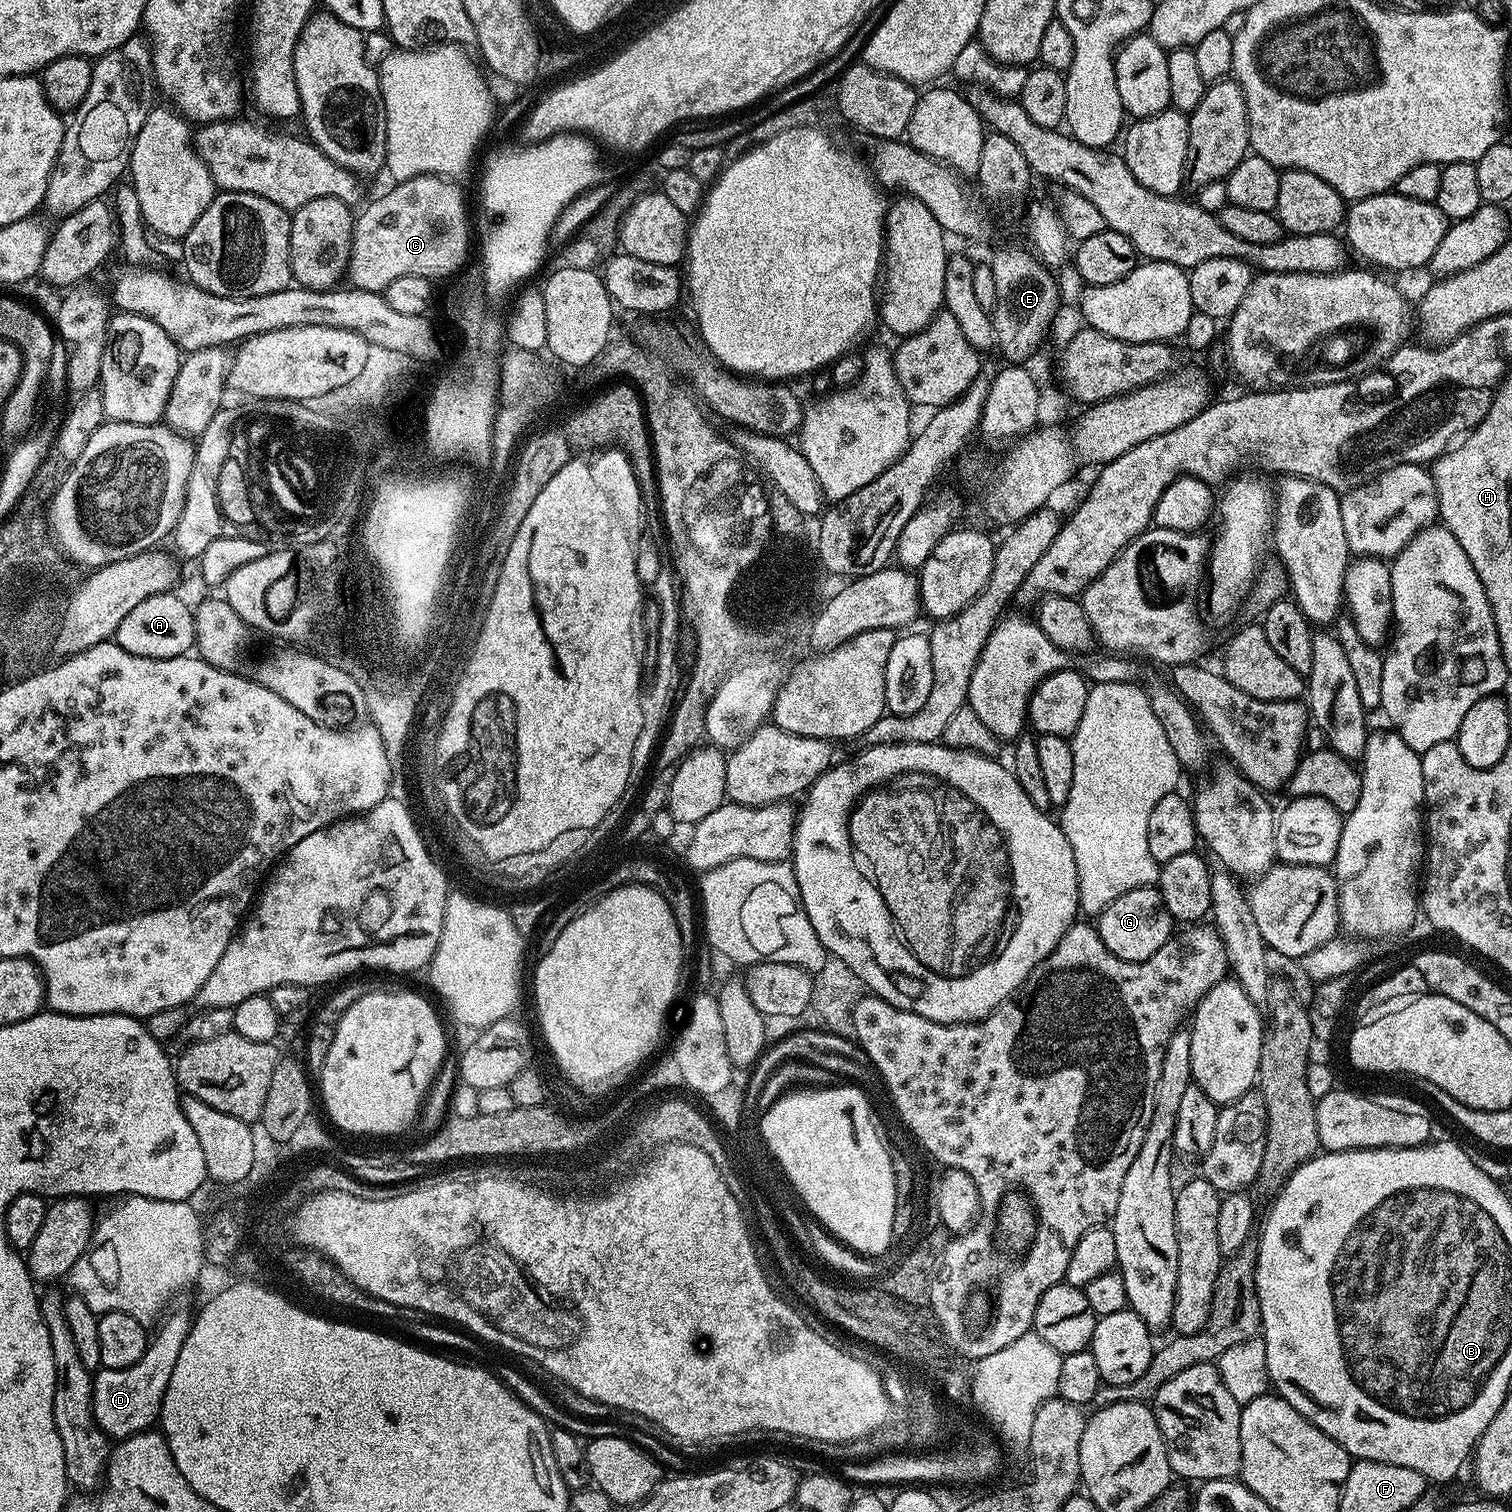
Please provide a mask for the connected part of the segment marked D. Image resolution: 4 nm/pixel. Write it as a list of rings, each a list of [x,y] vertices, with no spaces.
[[[176,1308],[170,1312],[159,1321],[155,1329],[157,1332],[149,1339],[148,1348],[142,1358],[138,1358],[138,1362],[125,1368],[101,1367],[95,1373],[92,1382],[92,1408],[100,1428],[113,1441],[119,1442],[127,1436],[147,1432],[160,1419],[166,1386],[170,1386],[170,1374],[174,1374],[178,1353],[182,1351],[182,1342],[186,1342],[194,1319],[193,1313],[188,1313],[184,1308]]]

